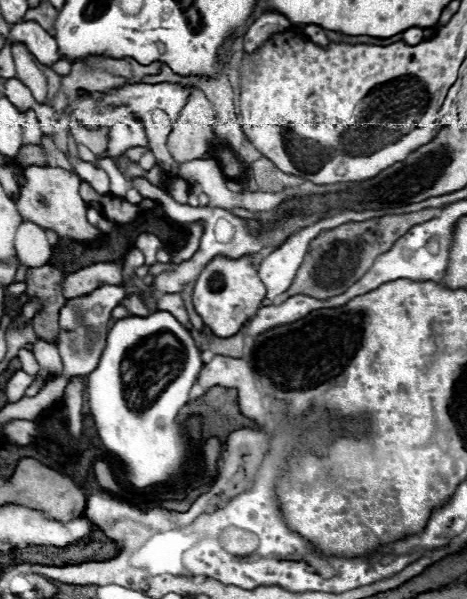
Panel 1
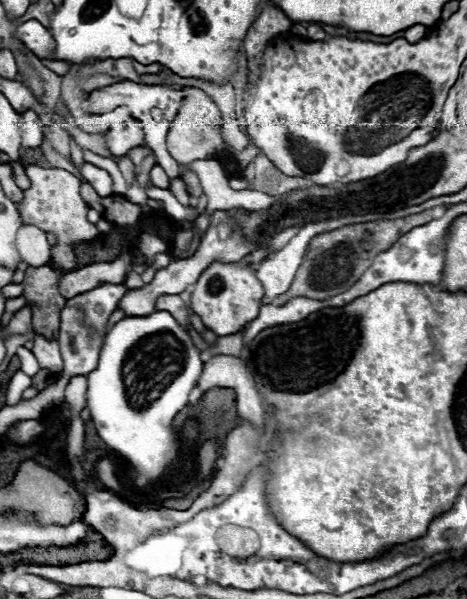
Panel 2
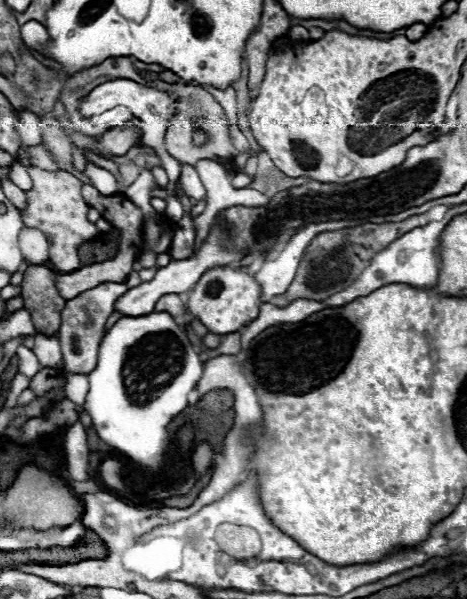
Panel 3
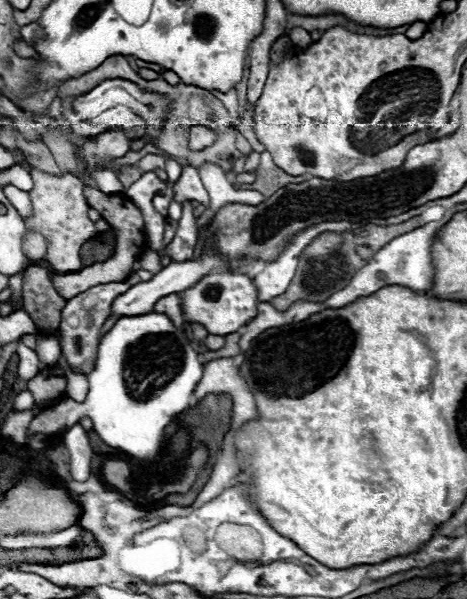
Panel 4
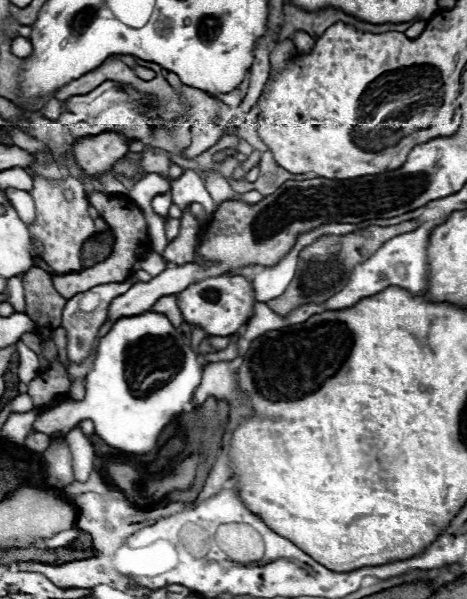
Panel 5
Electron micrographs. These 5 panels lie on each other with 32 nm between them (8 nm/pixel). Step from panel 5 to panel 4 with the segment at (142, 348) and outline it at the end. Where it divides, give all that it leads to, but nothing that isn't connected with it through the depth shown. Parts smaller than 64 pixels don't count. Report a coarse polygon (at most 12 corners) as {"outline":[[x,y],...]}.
{"outline":[[166,314],[122,316],[90,392],[26,438],[88,416],[108,446],[154,466],[202,364]]}

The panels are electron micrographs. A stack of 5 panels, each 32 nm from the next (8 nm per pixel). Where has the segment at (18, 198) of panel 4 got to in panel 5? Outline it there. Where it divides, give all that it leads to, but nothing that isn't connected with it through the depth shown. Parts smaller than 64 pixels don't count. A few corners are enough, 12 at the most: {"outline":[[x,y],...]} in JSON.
{"outline":[[6,188],[6,196],[26,224],[34,220],[30,194]]}

